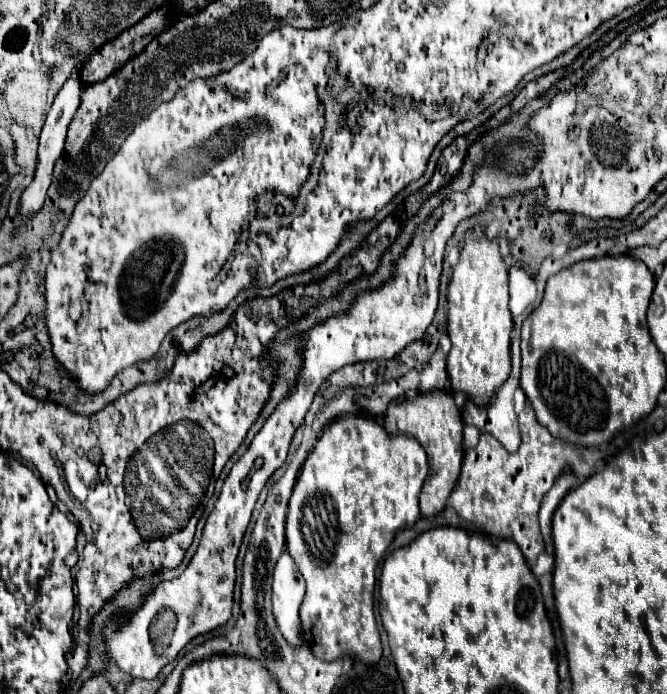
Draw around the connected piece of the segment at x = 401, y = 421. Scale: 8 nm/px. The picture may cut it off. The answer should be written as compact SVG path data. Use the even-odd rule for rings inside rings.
M435 390L431 394L419 394L413 402L397 400L389 406L383 426L387 434L413 436L425 448L427 462L429 462L429 478L425 478L425 484L419 496L419 508L421 508L421 516L439 514L445 508L447 498L457 484L461 460L463 460L463 446L461 446L463 418L459 408L453 402L453 396L449 392Z

